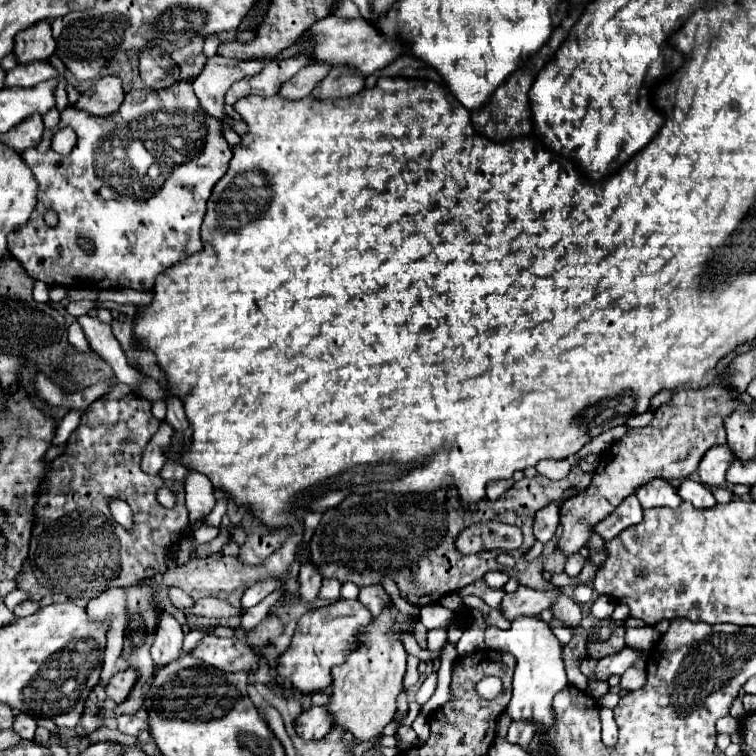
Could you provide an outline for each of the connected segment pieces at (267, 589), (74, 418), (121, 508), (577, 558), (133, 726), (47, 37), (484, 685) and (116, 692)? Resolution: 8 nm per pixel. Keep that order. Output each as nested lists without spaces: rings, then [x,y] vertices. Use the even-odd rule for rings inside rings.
[[[257,582],[243,594],[243,608],[251,608],[259,604],[265,596],[269,596],[277,588],[277,582]]]
[[[71,410],[71,412],[65,414],[65,418],[57,426],[57,436],[53,440],[55,446],[65,444],[65,440],[69,438],[69,434],[73,434],[73,430],[77,430],[77,422],[81,420],[81,414],[83,414],[83,410]]]
[[[111,500],[109,508],[111,508],[111,514],[113,514],[115,522],[119,522],[123,528],[131,530],[131,526],[133,526],[133,514],[131,514],[131,508],[127,506],[127,502],[123,502],[123,500]]]
[[[573,554],[565,562],[565,574],[571,576],[571,578],[577,578],[579,572],[583,570],[583,566],[585,566],[585,558],[581,554]]]
[[[123,714],[123,716],[117,718],[117,724],[119,724],[119,730],[121,730],[121,732],[133,734],[133,736],[137,736],[141,730],[147,730],[147,722],[145,722],[145,720],[139,720],[137,716],[127,716],[127,714]]]
[[[43,20],[29,30],[21,30],[15,38],[13,48],[19,64],[27,64],[31,60],[47,60],[55,52],[55,42],[51,36],[51,20]]]
[[[483,678],[479,684],[477,684],[477,692],[479,696],[483,698],[495,698],[497,694],[501,694],[503,686],[501,686],[501,680],[499,678]]]
[[[127,668],[127,670],[123,670],[123,672],[117,672],[117,674],[109,680],[109,684],[107,684],[107,688],[105,688],[107,698],[111,698],[115,704],[125,702],[125,698],[127,698],[129,692],[131,692],[131,688],[137,684],[137,678],[139,678],[139,672],[137,672],[135,668]]]

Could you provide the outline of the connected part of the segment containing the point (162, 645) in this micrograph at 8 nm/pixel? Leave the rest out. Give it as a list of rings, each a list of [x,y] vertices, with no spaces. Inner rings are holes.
[[[167,612],[159,614],[159,628],[153,636],[151,656],[157,666],[165,666],[181,656],[183,650],[183,632],[181,624]]]

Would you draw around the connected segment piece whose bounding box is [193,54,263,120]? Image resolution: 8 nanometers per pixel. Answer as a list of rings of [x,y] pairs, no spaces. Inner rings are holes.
[[[217,54],[211,56],[205,64],[205,70],[193,80],[193,88],[201,102],[201,108],[209,116],[223,120],[227,116],[223,110],[225,94],[231,88],[231,84],[245,76],[255,76],[261,70],[263,70],[263,62],[257,62],[257,60],[245,62],[245,60],[225,58]]]

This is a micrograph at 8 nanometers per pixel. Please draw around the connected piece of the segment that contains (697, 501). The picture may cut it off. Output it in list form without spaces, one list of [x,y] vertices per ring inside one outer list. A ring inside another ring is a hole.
[[[683,480],[681,486],[677,488],[677,494],[683,500],[689,500],[695,508],[711,508],[717,504],[711,490],[699,482],[693,482],[693,480]]]

